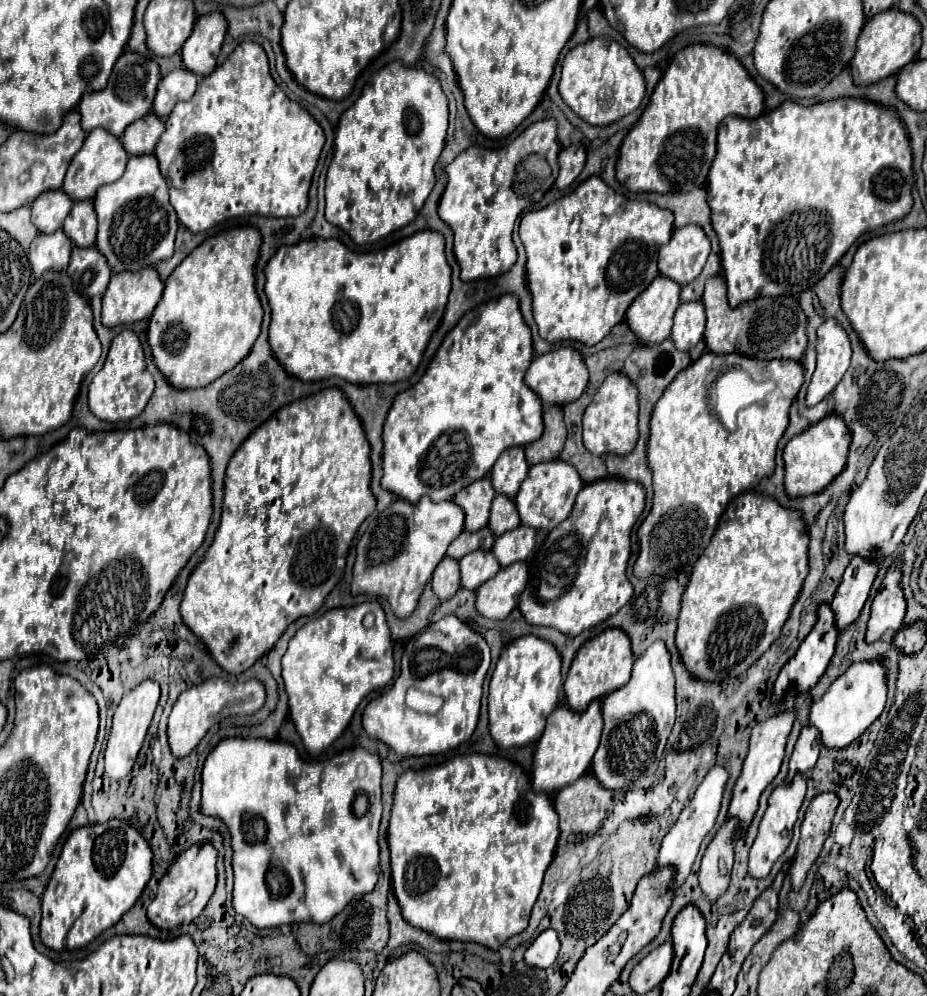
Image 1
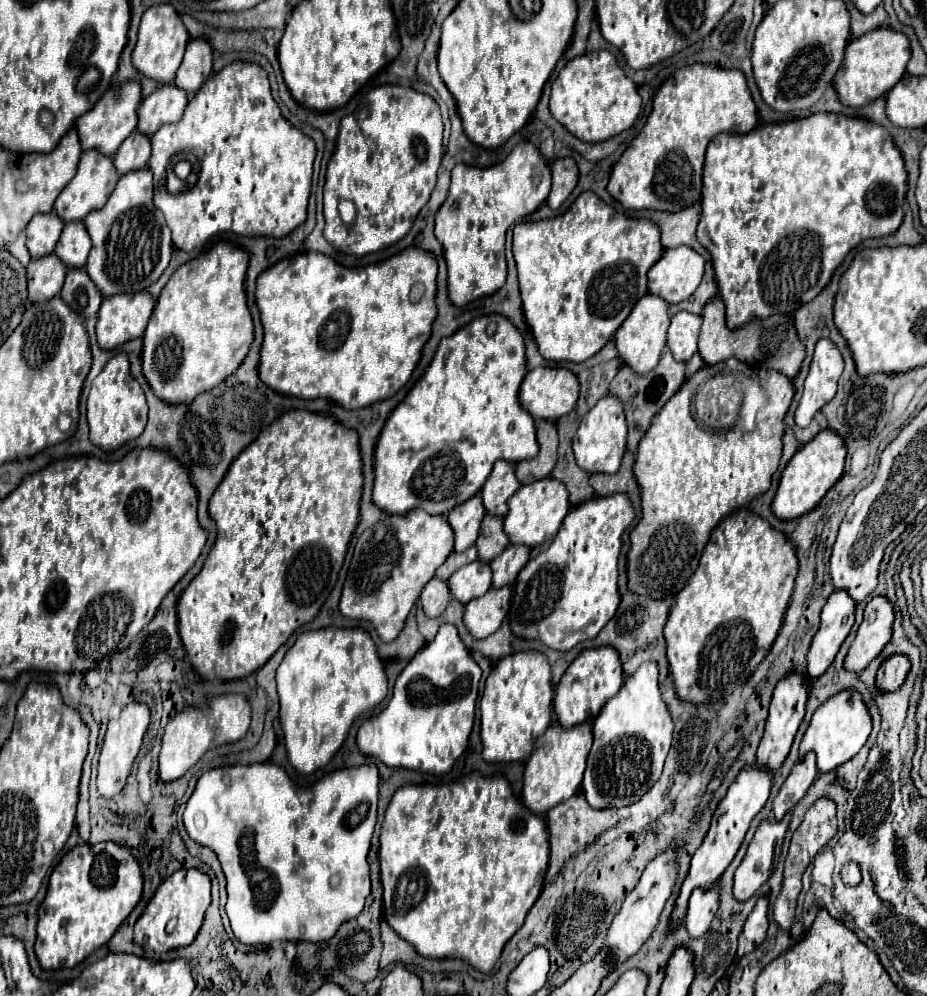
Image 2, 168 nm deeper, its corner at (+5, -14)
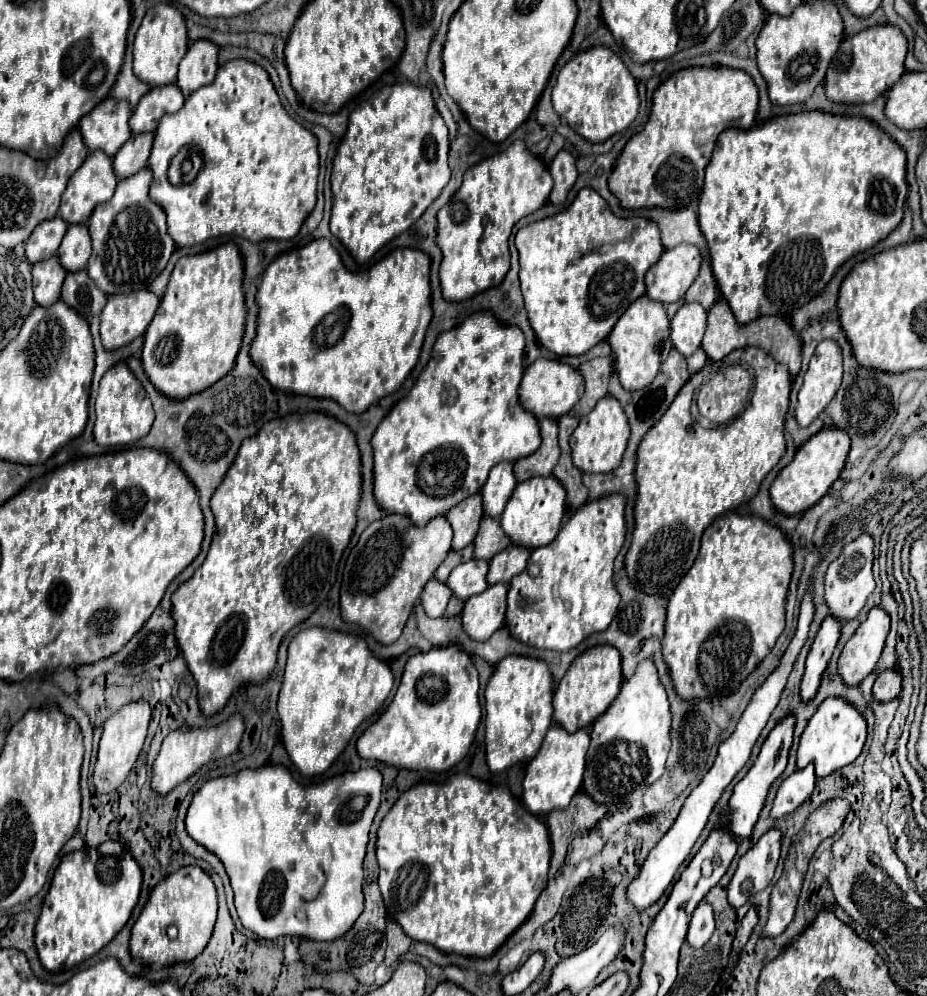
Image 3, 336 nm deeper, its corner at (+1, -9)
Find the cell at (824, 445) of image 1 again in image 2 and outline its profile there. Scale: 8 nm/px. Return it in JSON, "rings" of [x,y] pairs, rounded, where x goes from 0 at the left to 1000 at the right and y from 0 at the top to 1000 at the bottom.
{"rings":[[[887,432],[878,442],[863,448],[863,452],[854,458],[848,472],[844,474],[841,488],[833,504],[833,514],[844,522],[857,522],[874,514],[889,500],[889,496],[906,482],[910,472],[910,460],[910,442],[900,432]]]}

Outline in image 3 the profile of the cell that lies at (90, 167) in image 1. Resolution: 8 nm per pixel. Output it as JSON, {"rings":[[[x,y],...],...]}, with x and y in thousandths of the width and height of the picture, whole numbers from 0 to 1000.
{"rings":[[[101,152],[76,178],[63,216],[71,224],[93,224],[104,206],[119,202],[123,190],[125,176],[121,170],[121,160],[110,152]]]}

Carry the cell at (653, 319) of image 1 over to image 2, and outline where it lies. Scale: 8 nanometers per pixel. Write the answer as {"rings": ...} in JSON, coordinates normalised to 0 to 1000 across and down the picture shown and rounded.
{"rings":[[[697,295],[680,313],[680,317],[671,323],[671,327],[667,329],[665,337],[662,337],[662,345],[667,349],[669,359],[673,361],[673,365],[677,365],[684,373],[688,376],[697,376],[701,373],[710,361],[712,355],[718,347],[718,331],[723,327],[723,317],[721,317],[721,303],[716,299],[710,299],[706,295]]]}

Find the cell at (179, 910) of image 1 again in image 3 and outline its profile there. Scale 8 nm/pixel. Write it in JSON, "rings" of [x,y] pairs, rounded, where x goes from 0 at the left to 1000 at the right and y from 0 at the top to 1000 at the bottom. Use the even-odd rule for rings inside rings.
{"rings":[[[196,870],[175,883],[162,897],[151,921],[147,923],[140,939],[140,959],[147,969],[186,971],[190,967],[209,965],[224,949],[233,927],[235,905],[231,885],[216,870]],[[183,929],[192,931],[190,943],[179,939]]]}

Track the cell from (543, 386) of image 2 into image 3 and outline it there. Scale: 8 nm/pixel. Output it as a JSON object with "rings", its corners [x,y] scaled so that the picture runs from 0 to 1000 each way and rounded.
{"rings":[[[580,360],[574,366],[570,366],[565,370],[565,379],[559,391],[559,405],[563,407],[563,411],[572,413],[578,421],[585,419],[604,419],[608,415],[613,415],[624,401],[630,395],[630,383],[628,377],[624,374],[624,370],[604,364],[604,362],[593,362],[593,360]]]}

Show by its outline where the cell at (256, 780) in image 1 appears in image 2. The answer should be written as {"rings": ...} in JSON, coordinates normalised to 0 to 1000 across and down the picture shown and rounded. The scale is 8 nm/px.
{"rings":[[[276,765],[276,767],[257,767],[257,769],[239,769],[231,771],[216,779],[209,797],[203,803],[198,815],[198,829],[207,843],[229,851],[235,857],[239,873],[246,886],[246,906],[244,918],[250,928],[252,940],[261,948],[293,948],[300,944],[332,944],[332,946],[350,946],[358,942],[365,930],[378,922],[384,922],[395,902],[399,900],[399,871],[397,871],[397,853],[399,841],[406,829],[406,807],[408,807],[408,773],[406,767],[393,767],[384,771],[369,771],[352,777],[347,782],[332,791],[325,791],[309,777],[309,773],[293,765]]]}

